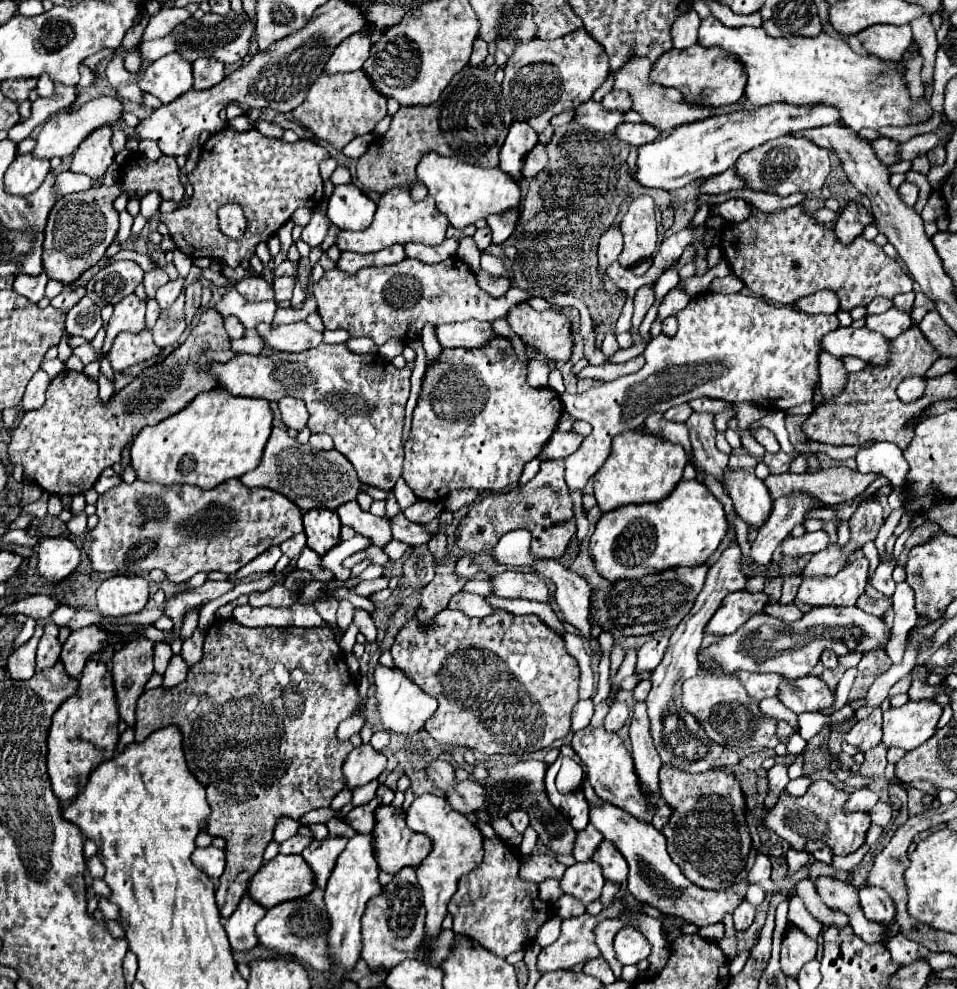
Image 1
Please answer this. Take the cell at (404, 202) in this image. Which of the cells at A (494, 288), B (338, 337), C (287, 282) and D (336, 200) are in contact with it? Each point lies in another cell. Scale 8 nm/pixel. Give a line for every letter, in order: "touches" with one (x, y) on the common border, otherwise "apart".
A: apart
B: apart
C: apart
D: touches (367, 227)

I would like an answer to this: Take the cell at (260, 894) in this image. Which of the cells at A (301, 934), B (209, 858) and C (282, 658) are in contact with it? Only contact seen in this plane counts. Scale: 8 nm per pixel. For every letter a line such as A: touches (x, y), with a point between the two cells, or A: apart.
A: touches (290, 899)
B: apart
C: touches (252, 876)

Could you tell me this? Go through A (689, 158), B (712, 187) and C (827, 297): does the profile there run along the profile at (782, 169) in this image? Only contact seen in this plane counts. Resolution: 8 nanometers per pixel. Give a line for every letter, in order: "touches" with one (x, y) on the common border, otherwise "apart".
A: touches (761, 145)
B: touches (739, 177)
C: apart

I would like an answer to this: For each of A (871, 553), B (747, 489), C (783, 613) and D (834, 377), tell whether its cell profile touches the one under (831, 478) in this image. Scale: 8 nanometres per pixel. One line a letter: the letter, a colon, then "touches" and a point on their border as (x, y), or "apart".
A: apart
B: touches (768, 489)
C: apart
D: apart

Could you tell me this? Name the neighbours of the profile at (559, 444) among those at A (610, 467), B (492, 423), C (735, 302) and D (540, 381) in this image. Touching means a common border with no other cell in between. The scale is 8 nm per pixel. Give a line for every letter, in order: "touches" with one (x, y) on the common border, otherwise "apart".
A: apart
B: touches (547, 441)
C: touches (576, 450)
D: apart

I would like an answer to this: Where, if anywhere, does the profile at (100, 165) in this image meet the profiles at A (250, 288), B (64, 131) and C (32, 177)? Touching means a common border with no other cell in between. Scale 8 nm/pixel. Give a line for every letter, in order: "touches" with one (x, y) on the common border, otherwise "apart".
A: apart
B: touches (96, 130)
C: apart

